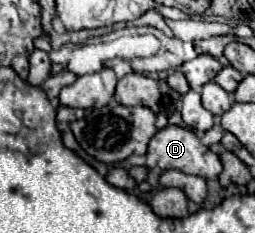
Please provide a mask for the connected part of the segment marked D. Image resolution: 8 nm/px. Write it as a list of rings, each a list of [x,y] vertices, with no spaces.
[[[166,126],[152,136],[146,152],[146,164],[142,166],[142,170],[148,172],[154,166],[158,166],[160,170],[180,170],[184,174],[202,176],[202,178],[214,178],[222,172],[222,164],[218,162],[218,156],[210,152],[206,146],[202,146],[192,130],[180,126]]]

